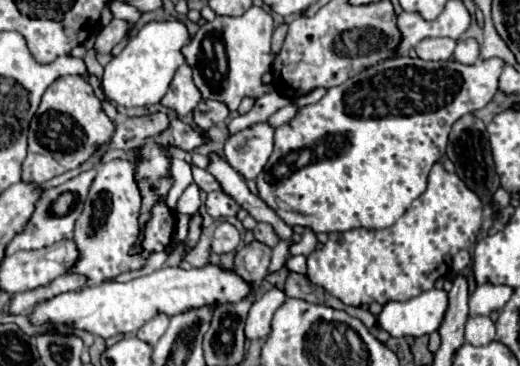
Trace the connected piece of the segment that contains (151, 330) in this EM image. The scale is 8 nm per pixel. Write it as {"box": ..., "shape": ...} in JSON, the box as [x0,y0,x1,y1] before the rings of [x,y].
{"box":[138,314,170,346],"shape":[[[158,314],[156,318],[152,318],[152,320],[148,320],[140,330],[138,330],[138,338],[140,340],[144,340],[146,344],[150,344],[150,346],[154,346],[160,338],[162,338],[162,334],[166,332],[166,328],[168,328],[168,322],[170,322],[170,318],[168,316],[164,316],[164,314]]]}

